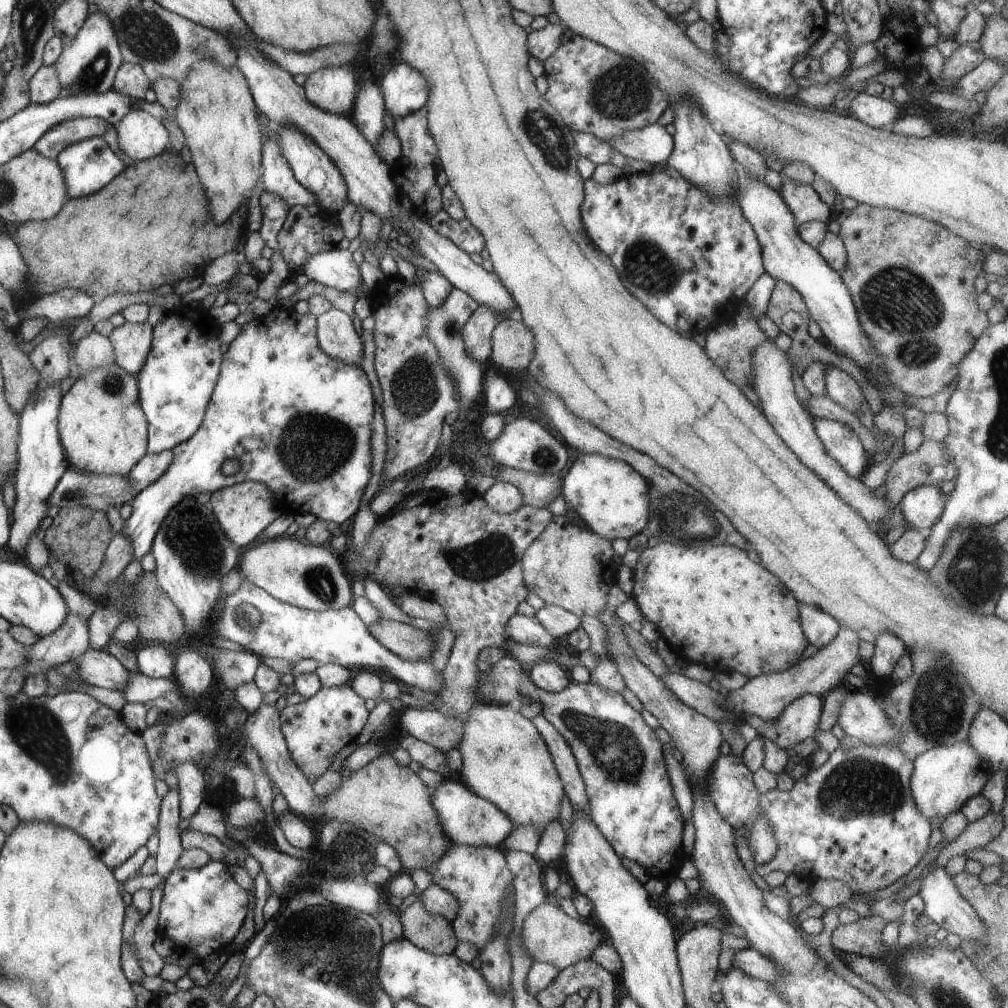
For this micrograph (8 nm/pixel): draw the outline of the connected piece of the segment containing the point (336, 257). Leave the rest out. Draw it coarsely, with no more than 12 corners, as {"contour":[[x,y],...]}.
{"contour":[[349,248],[309,256],[310,281],[354,292],[362,279]]}

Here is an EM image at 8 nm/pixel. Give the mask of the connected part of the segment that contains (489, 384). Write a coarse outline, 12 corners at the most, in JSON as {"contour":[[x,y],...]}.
{"contour":[[496,371],[483,376],[483,402],[497,414],[517,404],[513,385]]}

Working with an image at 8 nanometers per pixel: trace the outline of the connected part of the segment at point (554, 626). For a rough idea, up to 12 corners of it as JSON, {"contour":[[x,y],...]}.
{"contour":[[545,604],[535,617],[557,640],[581,627],[578,615]]}

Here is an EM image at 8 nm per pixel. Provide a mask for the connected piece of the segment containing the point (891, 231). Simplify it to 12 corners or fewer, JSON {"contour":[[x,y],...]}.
{"contour":[[858,203],[840,274],[905,396],[946,390],[991,324],[986,254]]}

